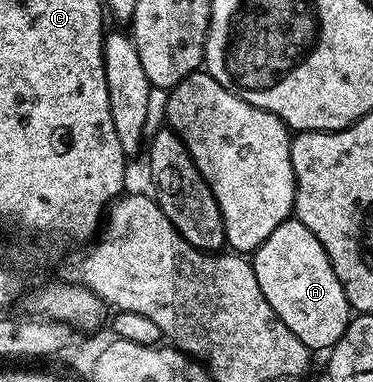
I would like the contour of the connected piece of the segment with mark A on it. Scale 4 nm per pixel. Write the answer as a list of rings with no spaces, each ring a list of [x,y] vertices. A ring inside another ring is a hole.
[[[290,218],[275,226],[271,238],[252,253],[251,263],[263,298],[271,302],[271,310],[275,310],[283,326],[310,350],[332,348],[349,325],[351,309],[319,238],[301,220]]]

